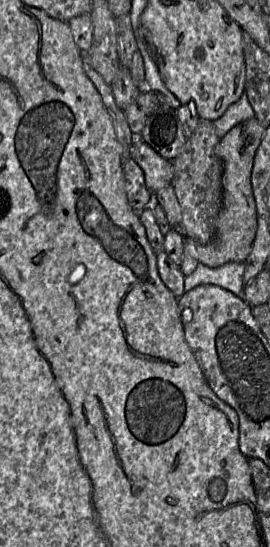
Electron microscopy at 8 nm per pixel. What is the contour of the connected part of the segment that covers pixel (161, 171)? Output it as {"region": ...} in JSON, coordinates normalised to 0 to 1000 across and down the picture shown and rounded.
{"region":[[[507,254],[496,269],[489,267],[485,289],[526,309],[537,338],[567,356],[637,336],[644,318],[637,296],[596,287],[526,254]]]}

